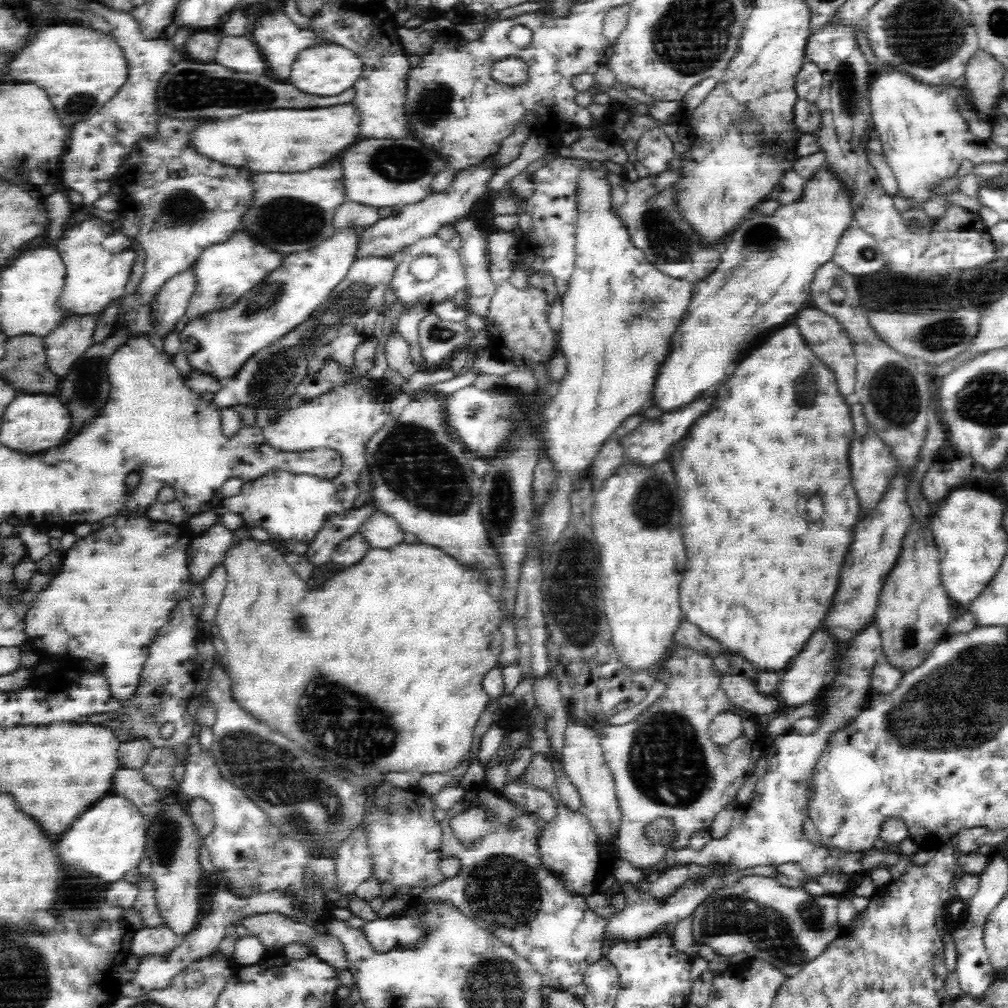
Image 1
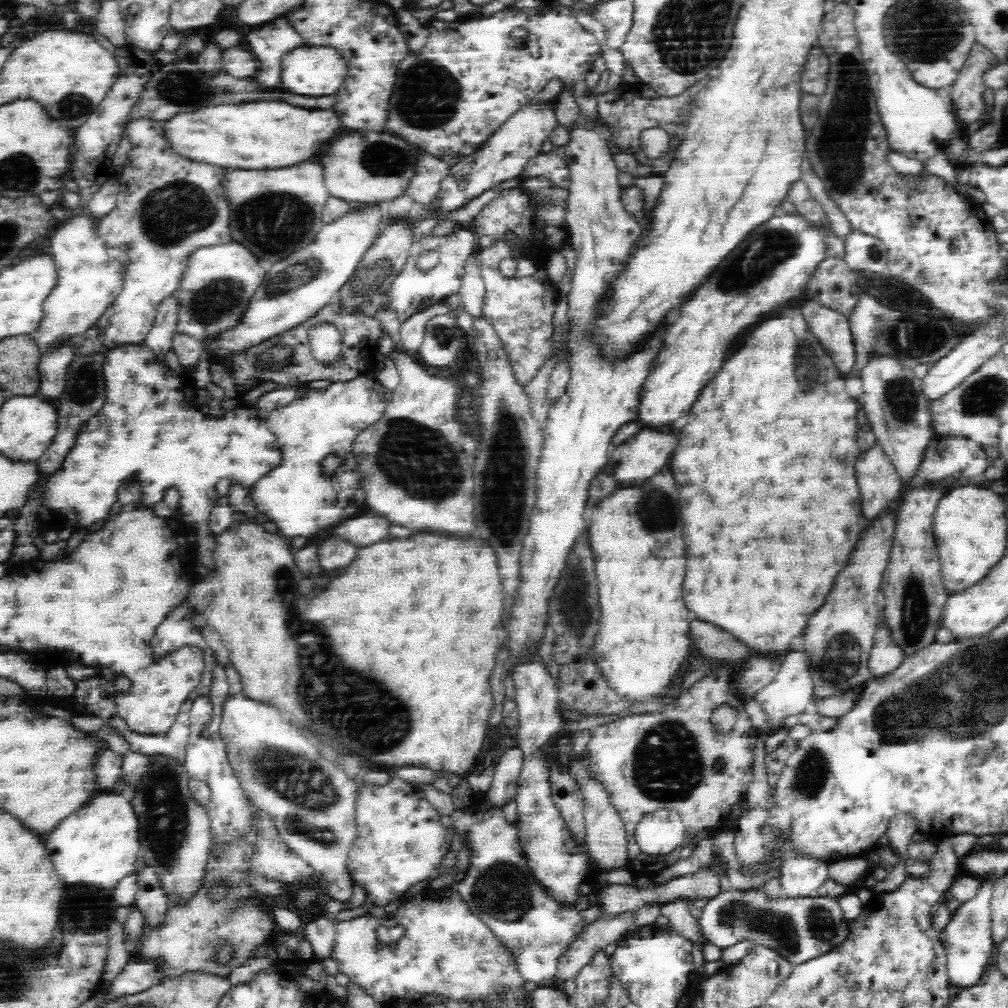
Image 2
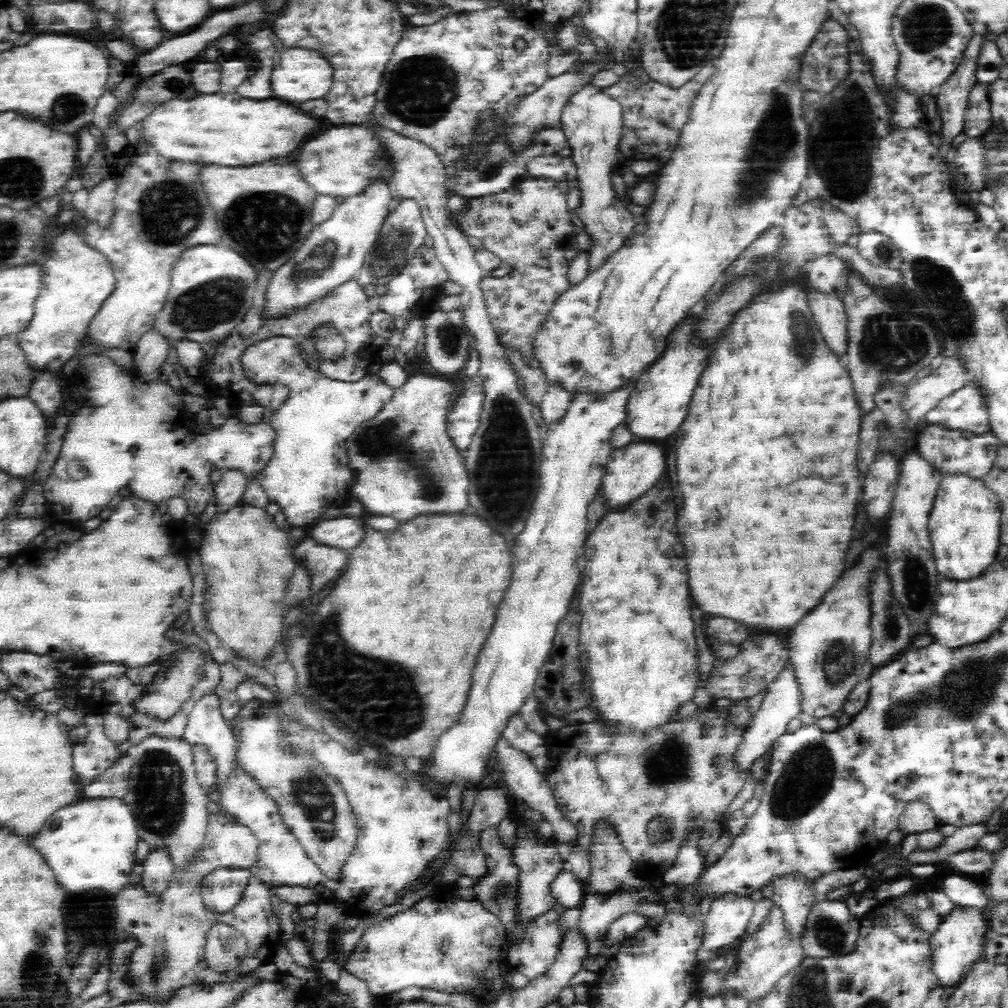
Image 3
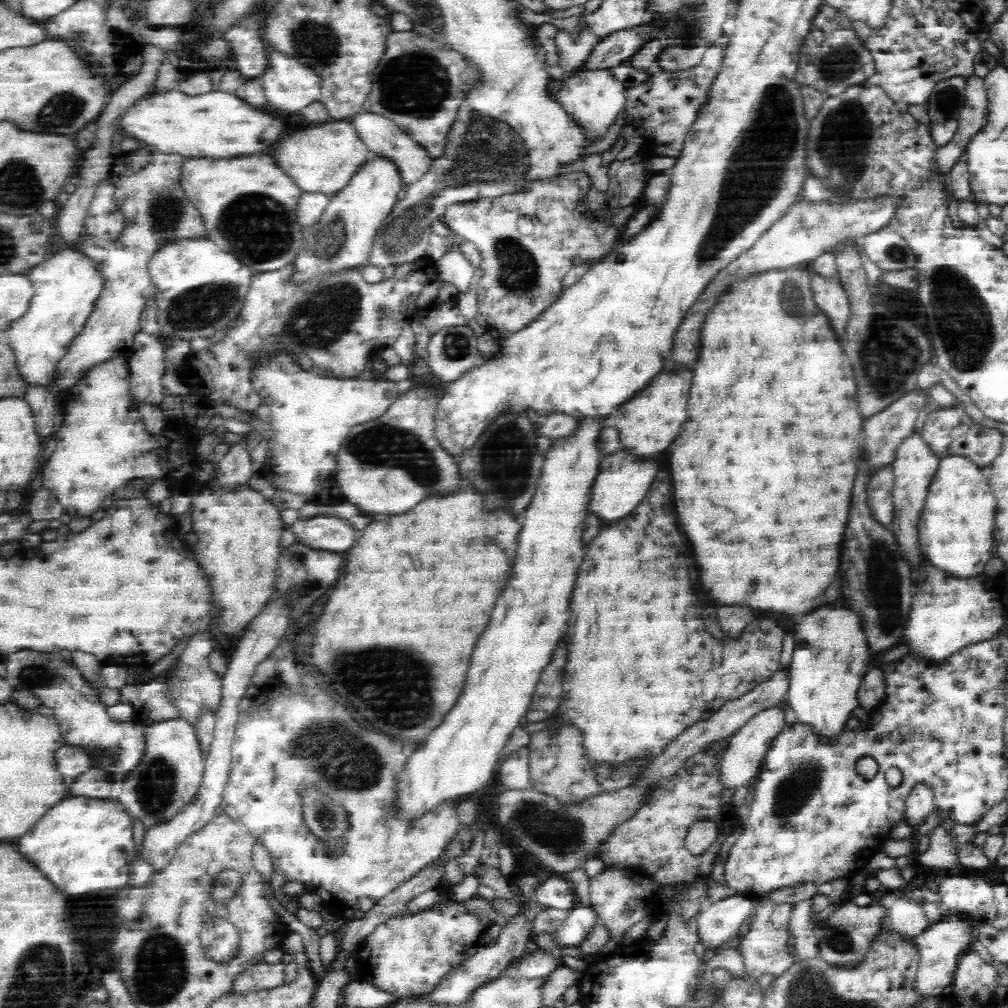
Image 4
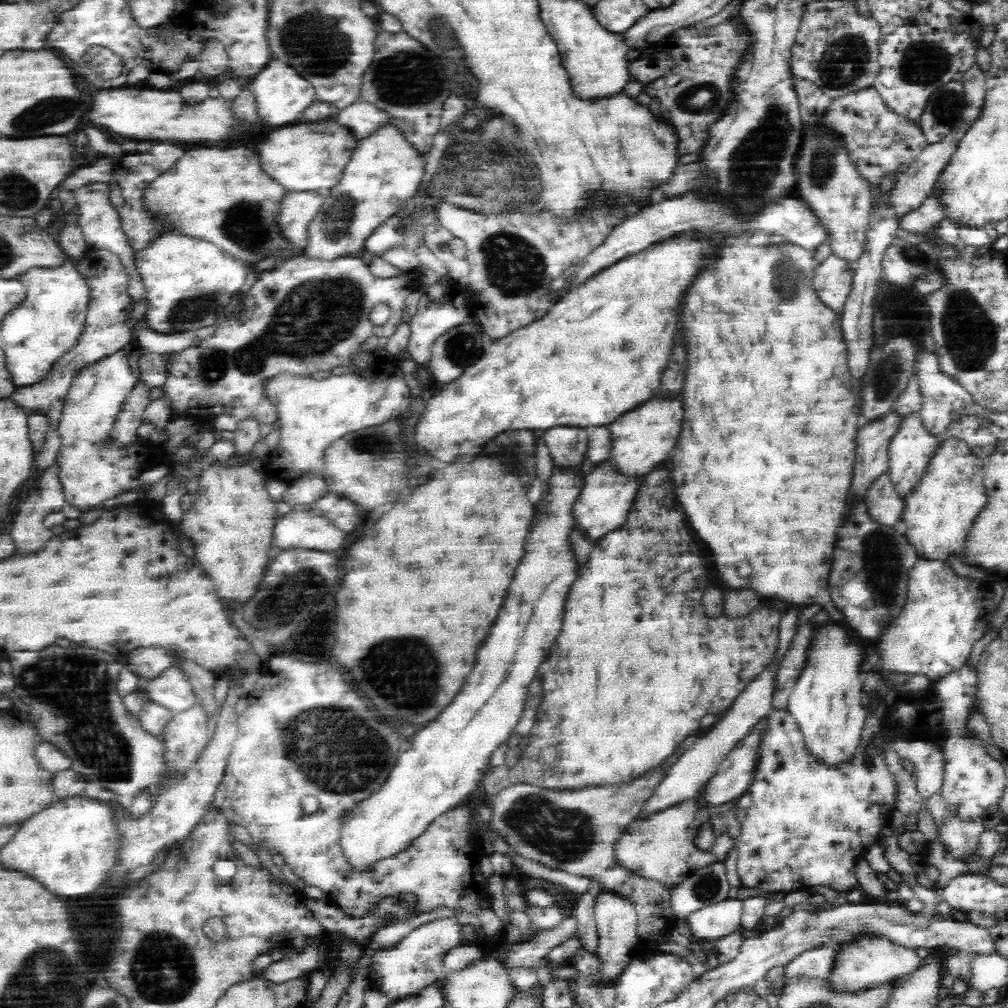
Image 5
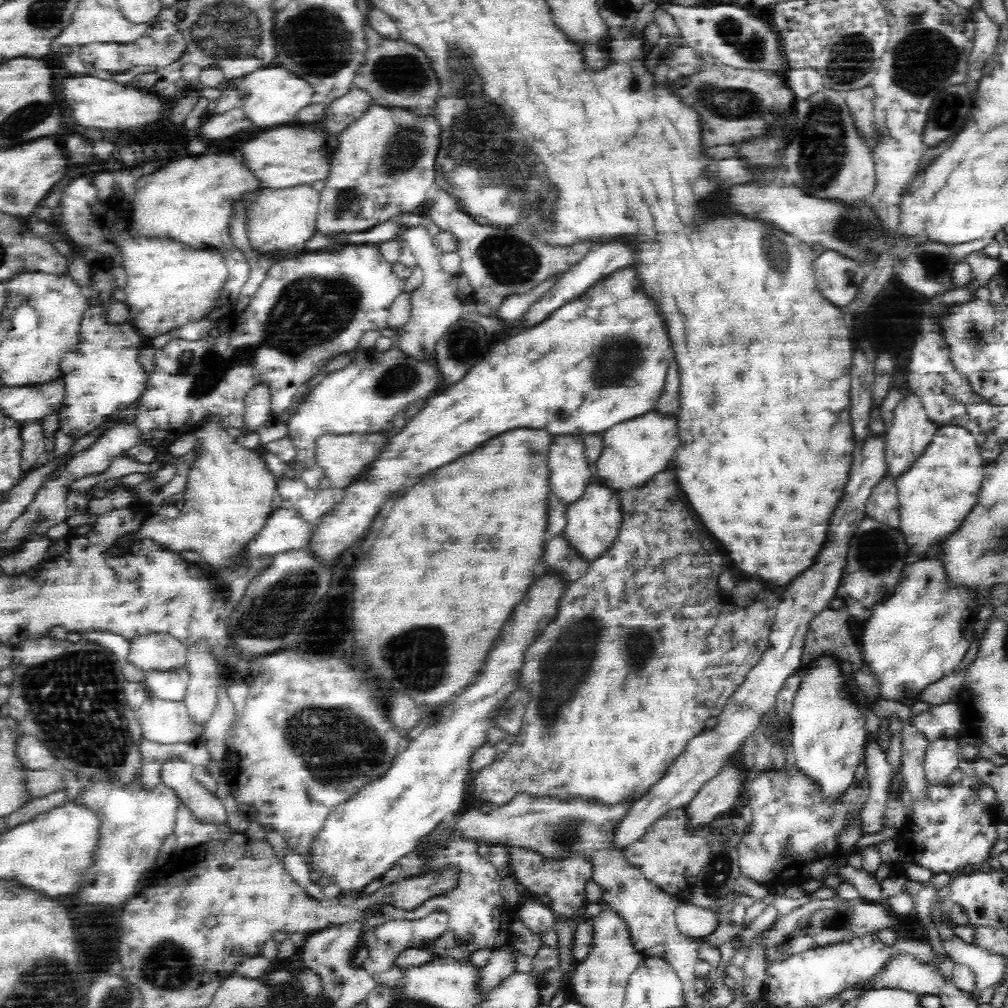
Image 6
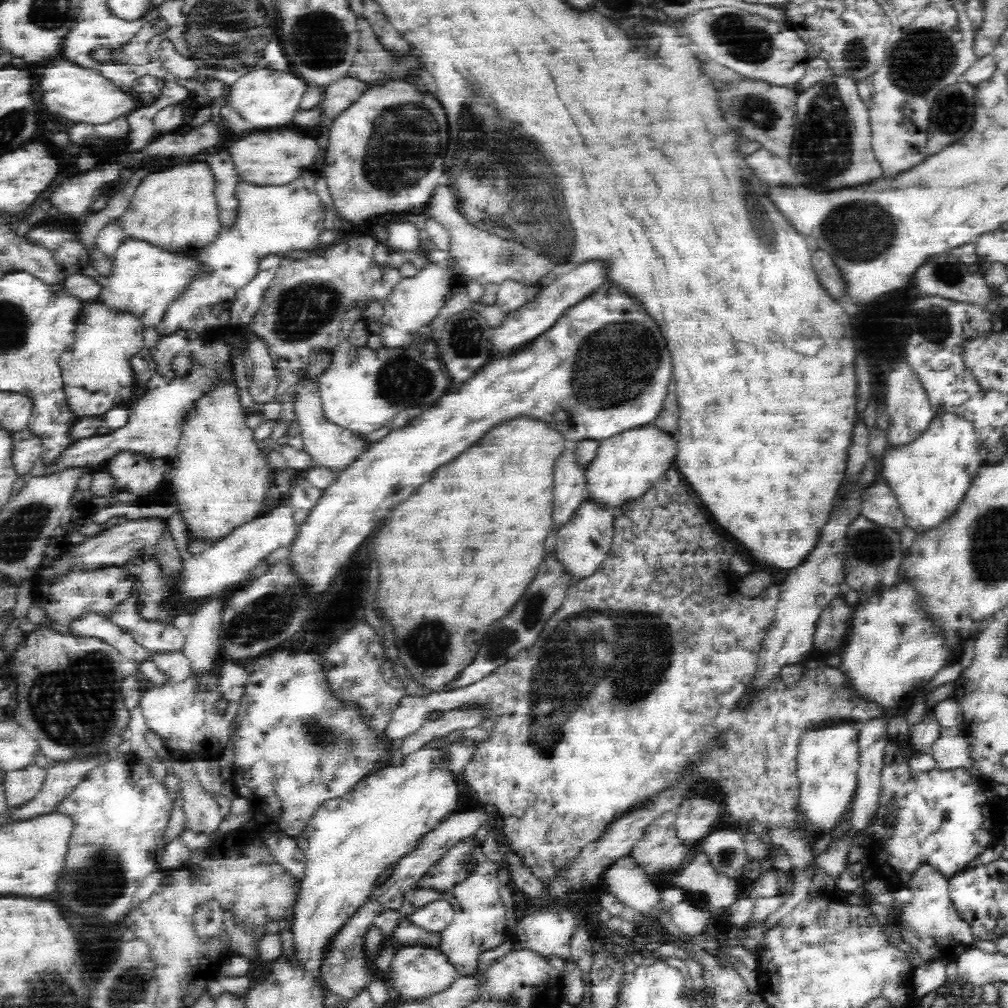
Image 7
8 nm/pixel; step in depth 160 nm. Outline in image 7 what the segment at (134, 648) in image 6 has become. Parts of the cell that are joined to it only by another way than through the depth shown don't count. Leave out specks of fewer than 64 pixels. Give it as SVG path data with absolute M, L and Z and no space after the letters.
M128 597L126 601L118 604L114 610L110 611L110 618L107 620L118 626L124 633L132 636L136 643L154 651L180 651L185 645L186 631L178 630L172 623L162 624L160 622L149 622L138 612L138 597Z

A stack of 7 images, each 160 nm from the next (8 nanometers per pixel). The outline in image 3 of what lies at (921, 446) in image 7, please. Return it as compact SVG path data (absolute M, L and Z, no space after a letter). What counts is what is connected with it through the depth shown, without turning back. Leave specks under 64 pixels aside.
M944 473L927 524L938 574L948 580L977 578L996 560L1000 534L1000 502L981 478Z

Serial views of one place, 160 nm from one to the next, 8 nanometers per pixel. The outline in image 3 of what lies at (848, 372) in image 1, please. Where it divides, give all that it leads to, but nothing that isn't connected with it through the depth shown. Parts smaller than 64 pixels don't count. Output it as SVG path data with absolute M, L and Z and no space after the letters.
M813 288L808 293L808 304L826 344L834 350L834 354L845 356L848 315L843 300L837 294L824 293Z

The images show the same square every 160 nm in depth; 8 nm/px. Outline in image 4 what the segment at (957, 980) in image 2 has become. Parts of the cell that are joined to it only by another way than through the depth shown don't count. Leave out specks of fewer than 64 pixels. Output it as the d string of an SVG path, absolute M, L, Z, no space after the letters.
M945 912L940 922L930 925L926 930L917 934L913 942L918 946L918 968L913 980L913 993L919 1000L943 996L942 989L953 981L956 963L964 952L970 950L972 942L972 924L967 917L953 917Z

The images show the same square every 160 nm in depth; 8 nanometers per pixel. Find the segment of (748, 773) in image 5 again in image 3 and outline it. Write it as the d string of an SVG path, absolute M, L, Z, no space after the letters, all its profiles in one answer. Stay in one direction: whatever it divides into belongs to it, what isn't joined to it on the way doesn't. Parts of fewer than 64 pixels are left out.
M788 662L784 671L768 686L767 694L758 712L752 718L752 722L744 727L740 742L731 756L731 760L739 771L745 772L758 758L768 755L774 741L786 732L790 720L800 714L800 700L800 691L795 683L792 666Z

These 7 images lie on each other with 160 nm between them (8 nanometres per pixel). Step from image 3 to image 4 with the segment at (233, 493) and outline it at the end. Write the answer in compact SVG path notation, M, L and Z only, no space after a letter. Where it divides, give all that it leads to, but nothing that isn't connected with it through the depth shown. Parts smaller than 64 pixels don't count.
M240 439L230 444L230 448L224 454L222 460L214 464L218 474L216 480L228 489L248 483L253 477L252 459L250 458L250 449L244 439Z

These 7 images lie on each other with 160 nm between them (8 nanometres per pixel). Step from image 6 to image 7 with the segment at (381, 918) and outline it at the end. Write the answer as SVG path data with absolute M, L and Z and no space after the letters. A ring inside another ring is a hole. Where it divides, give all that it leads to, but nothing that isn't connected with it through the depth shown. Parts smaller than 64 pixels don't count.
M482 858L467 878L450 891L439 892L415 887L406 890L402 906L398 910L402 918L400 918L400 922L392 934L392 944L395 950L398 950L400 946L434 946L448 957L460 976L475 974L480 954L500 946L508 939L508 928L506 927L508 912L506 912L506 906L498 894L502 884L498 880L494 863L494 861L486 862ZM436 900L448 900L454 907L455 915L450 925L446 926L440 933L431 933L411 924L408 916L412 916L416 909Z

